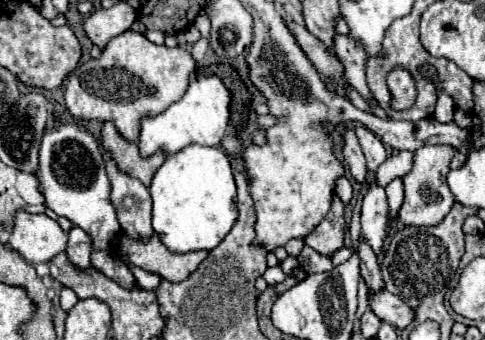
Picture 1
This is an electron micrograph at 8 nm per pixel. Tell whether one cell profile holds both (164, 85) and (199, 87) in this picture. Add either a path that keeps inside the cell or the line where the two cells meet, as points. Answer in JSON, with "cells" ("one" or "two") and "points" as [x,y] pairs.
{"cells":"two","points":[[137,144],[140,121],[144,117],[159,115],[172,103],[180,101],[188,90],[191,78],[196,75]]}

